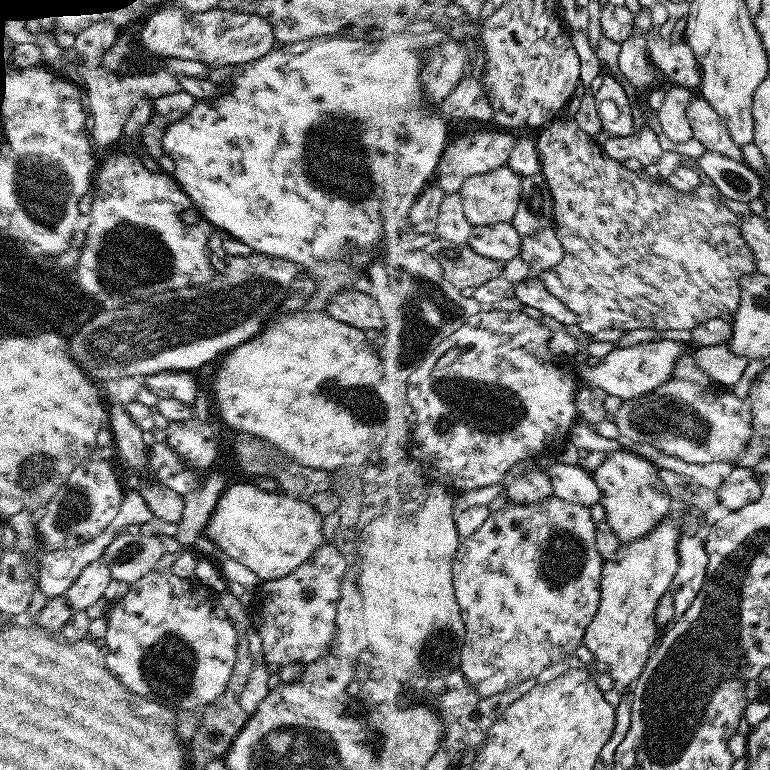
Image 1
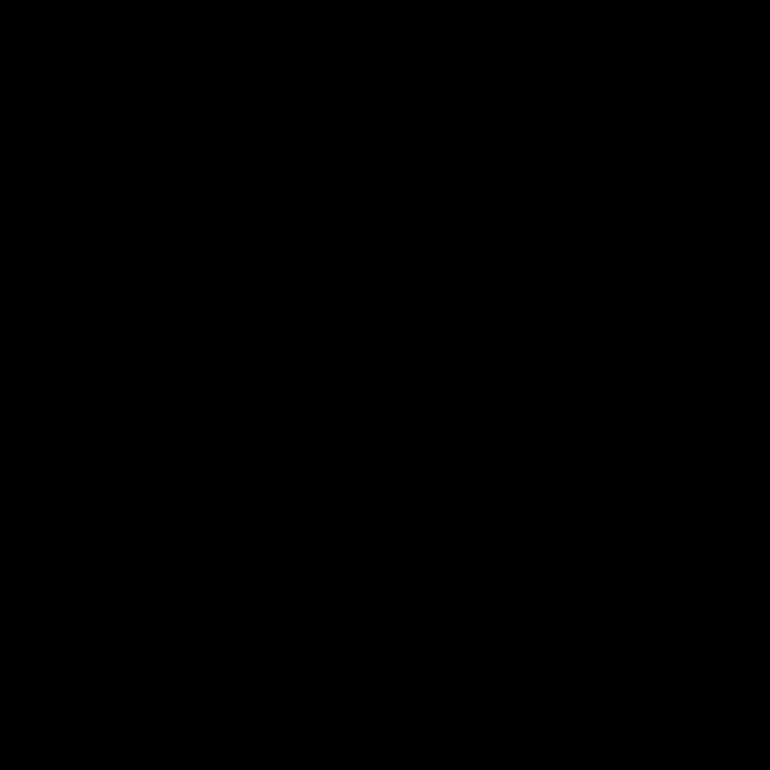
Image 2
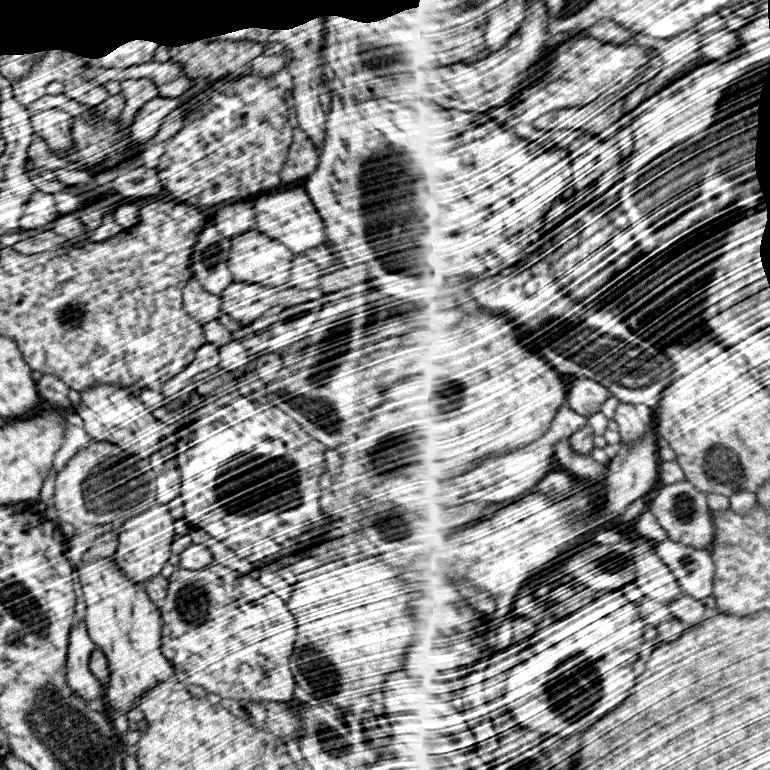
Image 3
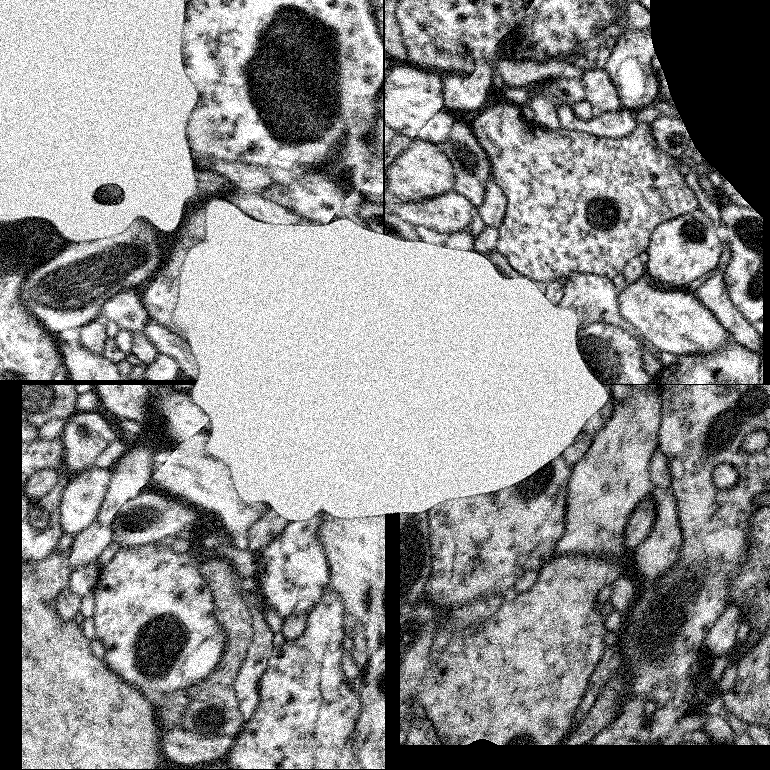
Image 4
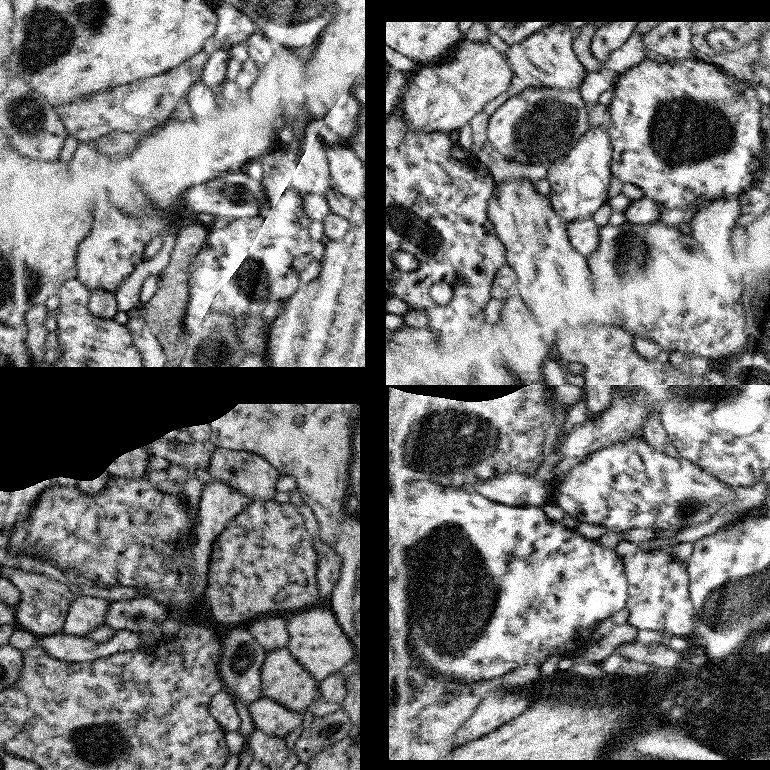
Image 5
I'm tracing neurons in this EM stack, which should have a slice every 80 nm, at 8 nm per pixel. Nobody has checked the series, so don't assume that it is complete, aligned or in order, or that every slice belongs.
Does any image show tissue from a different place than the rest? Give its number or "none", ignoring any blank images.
none

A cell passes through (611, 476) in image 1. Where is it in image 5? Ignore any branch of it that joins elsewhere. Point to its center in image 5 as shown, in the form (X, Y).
(579, 181)

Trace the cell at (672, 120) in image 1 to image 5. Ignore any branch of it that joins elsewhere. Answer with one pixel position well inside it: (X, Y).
(86, 613)

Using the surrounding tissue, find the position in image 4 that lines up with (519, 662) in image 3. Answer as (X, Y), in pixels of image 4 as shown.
(216, 606)

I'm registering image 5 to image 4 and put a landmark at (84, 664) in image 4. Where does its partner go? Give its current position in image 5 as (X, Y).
(326, 288)

